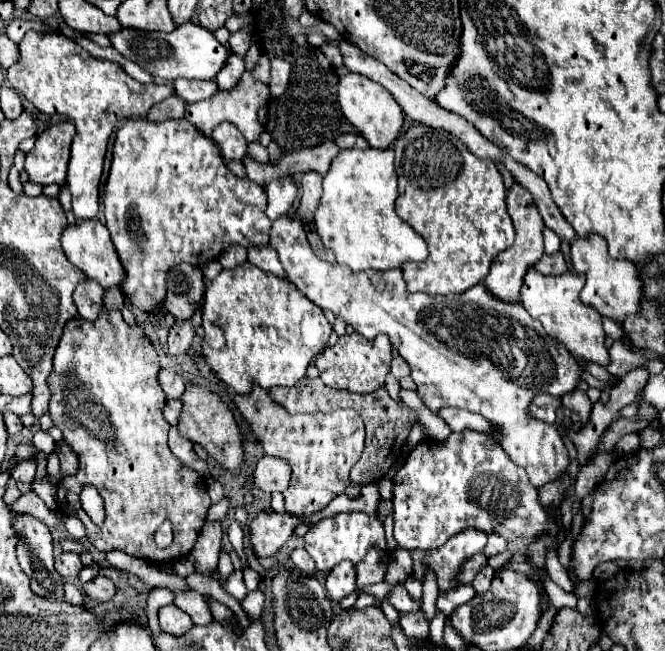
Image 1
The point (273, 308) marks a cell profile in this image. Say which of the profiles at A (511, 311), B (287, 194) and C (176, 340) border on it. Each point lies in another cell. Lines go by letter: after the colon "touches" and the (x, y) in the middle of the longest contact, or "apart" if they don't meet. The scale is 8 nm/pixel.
A: touches (305, 295)
B: apart
C: touches (200, 315)

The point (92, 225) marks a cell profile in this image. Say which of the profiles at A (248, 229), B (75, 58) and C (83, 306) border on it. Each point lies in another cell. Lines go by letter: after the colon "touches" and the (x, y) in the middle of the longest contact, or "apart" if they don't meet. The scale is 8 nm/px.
A: touches (116, 252)
B: touches (86, 218)
C: touches (97, 282)

